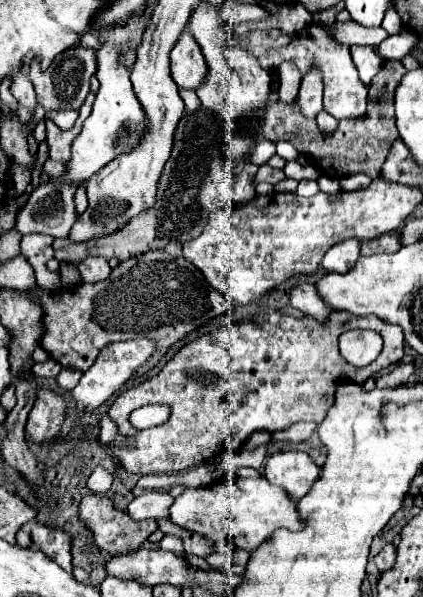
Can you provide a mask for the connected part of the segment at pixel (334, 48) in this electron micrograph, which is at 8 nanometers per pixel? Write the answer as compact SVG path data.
M312 23L298 33L284 33L280 29L248 31L242 39L230 37L228 43L230 47L246 47L272 79L280 79L282 61L292 61L300 73L300 79L310 73L313 67L320 68L324 83L324 111L330 113L334 119L356 119L366 113L368 89L358 81L358 71L350 55L350 45L336 42L327 28Z

